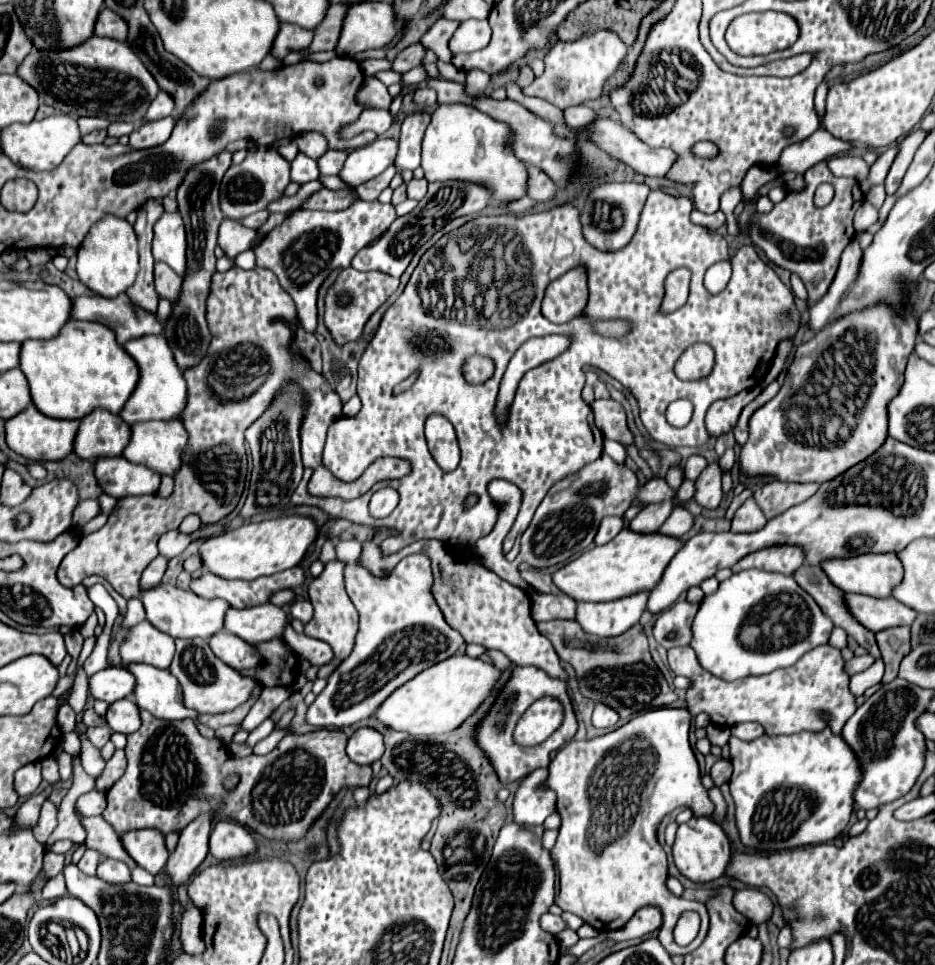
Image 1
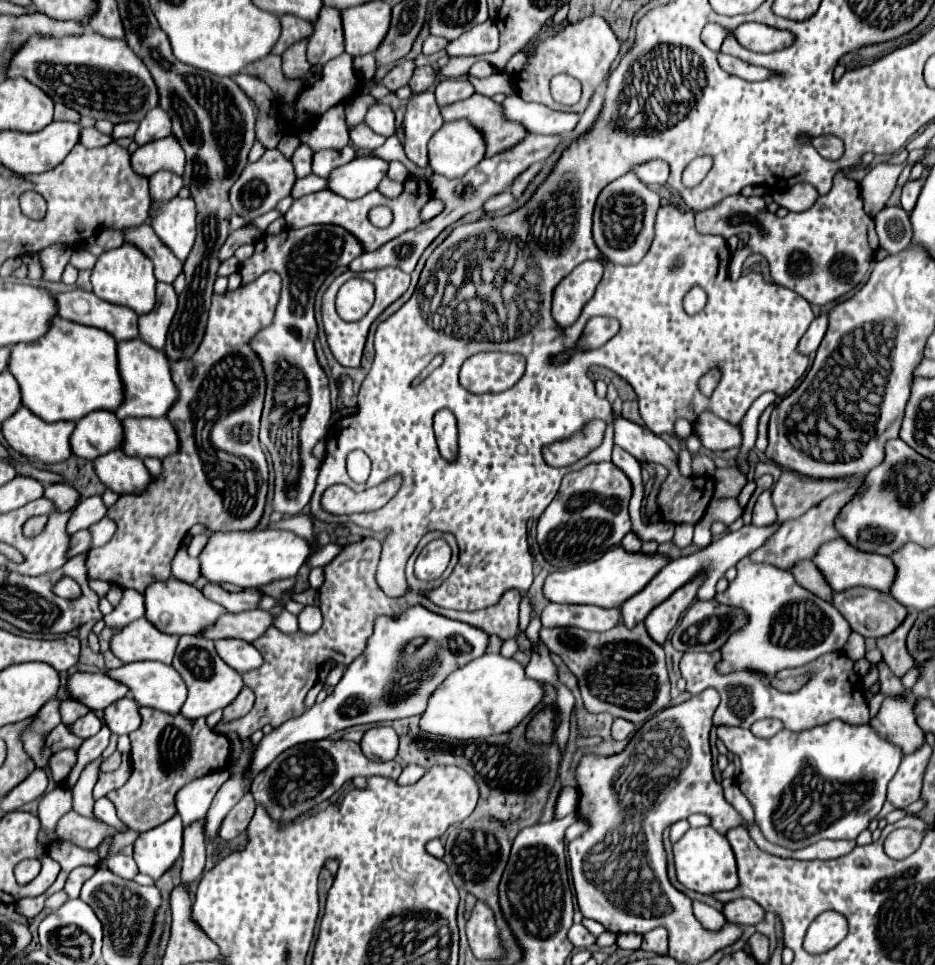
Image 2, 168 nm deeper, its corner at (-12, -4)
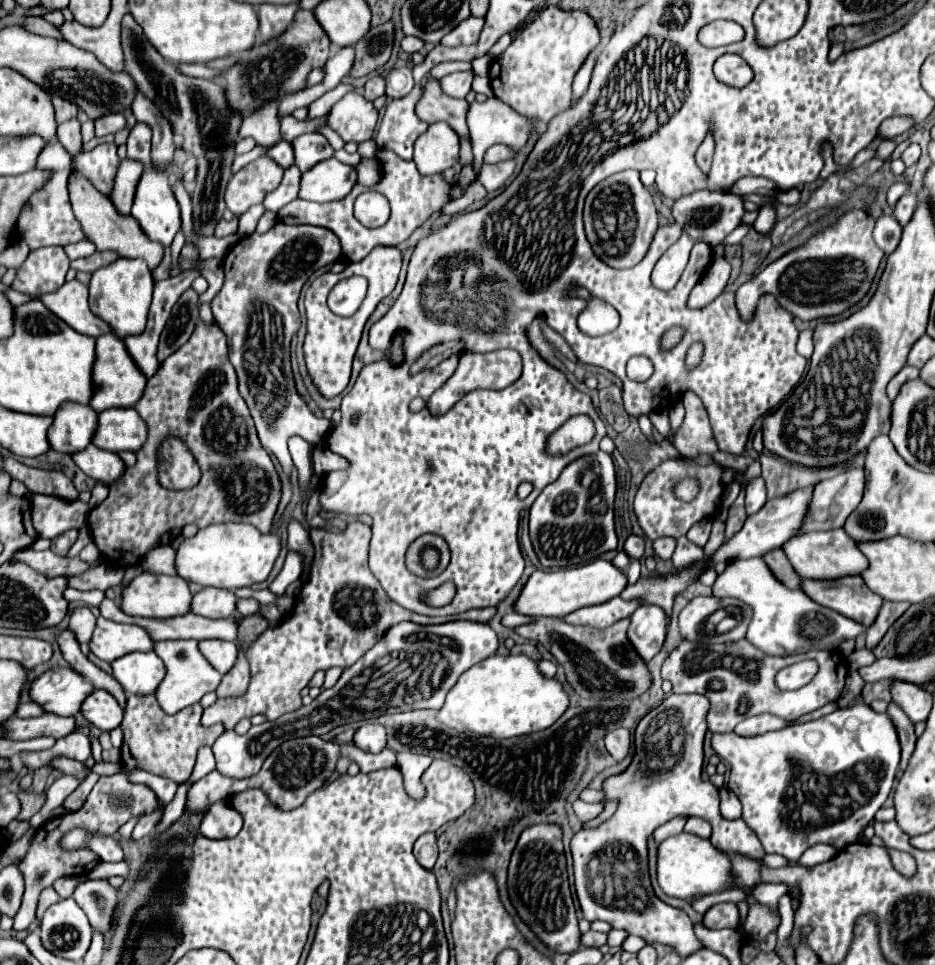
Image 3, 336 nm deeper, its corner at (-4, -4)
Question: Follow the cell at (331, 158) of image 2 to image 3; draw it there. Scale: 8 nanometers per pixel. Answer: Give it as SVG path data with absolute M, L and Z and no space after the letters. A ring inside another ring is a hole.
M302 134L292 142L292 146L300 172L306 172L320 160L328 160L334 156L334 148L322 134Z

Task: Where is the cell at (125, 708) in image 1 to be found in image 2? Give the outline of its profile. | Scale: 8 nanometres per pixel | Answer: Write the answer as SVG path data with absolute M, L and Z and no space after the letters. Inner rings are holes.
M124 696L120 700L116 700L114 704L110 704L108 708L104 708L104 720L106 726L114 732L114 734L130 734L140 726L140 714L138 714L138 704L130 698Z

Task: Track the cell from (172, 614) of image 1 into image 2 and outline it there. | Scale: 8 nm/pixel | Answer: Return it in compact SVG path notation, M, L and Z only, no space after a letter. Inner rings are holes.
M168 578L164 582L152 582L146 592L146 618L160 630L166 634L200 634L208 624L216 622L220 614L224 614L224 608L220 608L220 604L208 600L196 586L176 580L176 578Z

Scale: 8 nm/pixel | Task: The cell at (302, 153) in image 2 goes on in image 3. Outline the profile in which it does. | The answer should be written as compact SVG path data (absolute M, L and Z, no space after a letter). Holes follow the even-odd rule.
M280 140L278 144L274 144L268 152L268 156L272 160L276 160L282 168L290 168L294 164L294 156L292 156L292 144L286 140Z

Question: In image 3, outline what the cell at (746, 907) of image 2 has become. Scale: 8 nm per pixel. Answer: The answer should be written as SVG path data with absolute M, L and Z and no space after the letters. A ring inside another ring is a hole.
M716 904L704 914L708 928L736 928L740 924L740 910L736 904Z

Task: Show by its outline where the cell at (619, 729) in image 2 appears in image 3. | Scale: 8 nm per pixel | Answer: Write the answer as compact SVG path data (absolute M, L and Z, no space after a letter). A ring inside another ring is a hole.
M616 728L606 736L606 750L614 756L614 760L622 760L630 750L630 730Z

